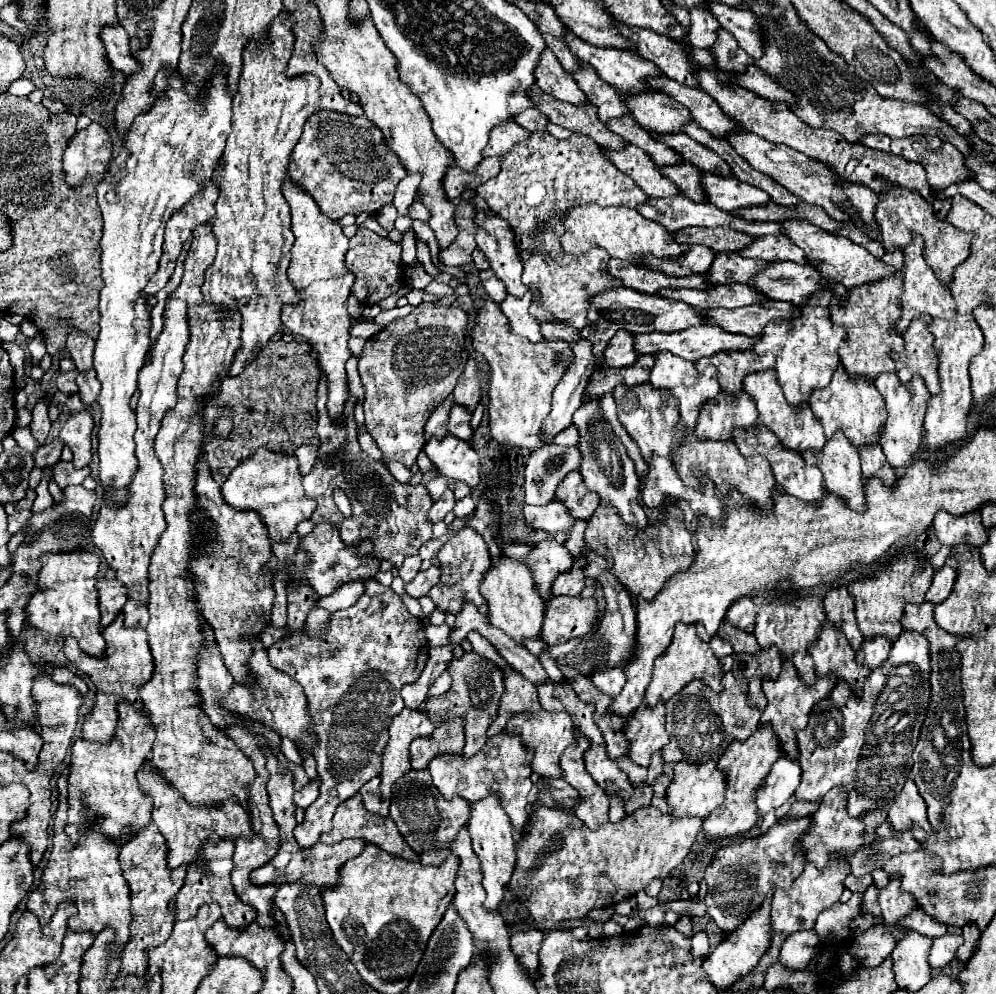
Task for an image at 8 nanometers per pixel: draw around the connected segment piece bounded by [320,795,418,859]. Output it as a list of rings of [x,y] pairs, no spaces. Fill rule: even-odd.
[[[354,795],[350,797],[348,801],[344,801],[338,809],[336,809],[336,815],[332,819],[332,829],[324,835],[320,835],[320,841],[322,843],[338,843],[342,839],[348,839],[348,837],[360,837],[360,839],[366,839],[368,843],[374,843],[378,845],[380,849],[396,855],[396,857],[402,857],[402,859],[416,859],[418,855],[410,849],[410,845],[404,841],[404,837],[400,835],[396,823],[392,821],[392,817],[380,817],[376,813],[370,813],[364,803],[362,803],[362,797],[360,795]]]

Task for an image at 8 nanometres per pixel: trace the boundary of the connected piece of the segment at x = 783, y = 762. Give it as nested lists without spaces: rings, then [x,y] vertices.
[[[780,757],[774,767],[772,773],[764,779],[760,791],[756,793],[756,805],[758,805],[758,813],[766,815],[774,809],[778,809],[782,803],[788,801],[790,795],[794,795],[796,787],[800,785],[800,765],[796,759],[786,759]]]

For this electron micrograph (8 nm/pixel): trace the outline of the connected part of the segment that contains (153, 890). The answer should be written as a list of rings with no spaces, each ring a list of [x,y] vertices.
[[[154,823],[140,829],[138,835],[122,847],[120,865],[124,871],[122,875],[130,887],[130,899],[132,899],[132,921],[130,921],[132,937],[130,937],[130,943],[124,947],[120,973],[140,975],[140,973],[146,973],[148,969],[147,950],[164,943],[172,933],[176,915],[170,909],[170,903],[176,899],[176,893],[184,883],[186,869],[184,867],[168,869],[168,845]]]

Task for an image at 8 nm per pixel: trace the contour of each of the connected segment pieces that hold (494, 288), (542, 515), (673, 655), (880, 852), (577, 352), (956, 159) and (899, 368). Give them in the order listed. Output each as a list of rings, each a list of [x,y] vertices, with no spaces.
[[[492,269],[480,271],[480,281],[482,281],[486,293],[488,293],[496,303],[500,303],[500,301],[506,297],[506,287],[504,287],[502,281],[498,281],[498,277],[494,275]]]
[[[550,501],[542,507],[524,505],[524,517],[532,529],[542,529],[550,535],[556,535],[560,531],[566,533],[574,525],[574,519],[568,519],[568,509],[556,501]]]
[[[678,623],[676,631],[674,631],[674,639],[670,643],[670,647],[664,651],[664,655],[660,655],[654,661],[654,669],[652,669],[652,681],[646,689],[646,701],[648,707],[654,707],[658,703],[658,699],[668,701],[672,695],[676,695],[686,683],[690,683],[692,679],[700,679],[706,685],[710,685],[716,693],[720,693],[722,687],[722,667],[718,663],[718,657],[712,653],[712,649],[708,647],[708,643],[704,643],[698,633],[696,633],[696,625],[684,625]]]
[[[906,831],[900,837],[890,839],[878,839],[870,847],[860,847],[852,857],[848,857],[852,873],[854,875],[870,875],[874,869],[884,867],[884,861],[888,861],[892,855],[910,853],[920,849],[922,843],[912,837],[910,831]]]
[[[580,339],[578,343],[572,343],[572,351],[574,351],[574,361],[566,369],[560,383],[556,385],[552,395],[552,411],[540,427],[542,431],[540,439],[544,445],[552,445],[554,437],[572,425],[572,415],[582,405],[584,389],[596,365],[590,341]]]
[[[916,135],[892,141],[892,153],[908,161],[916,161],[924,167],[930,187],[942,191],[944,187],[968,179],[964,167],[964,155],[948,141]]]
[[[930,317],[912,319],[910,327],[904,331],[904,351],[896,355],[896,373],[900,381],[910,381],[914,373],[920,373],[924,385],[932,395],[940,391],[940,377],[936,367],[936,351],[932,347],[932,335],[928,331]]]

